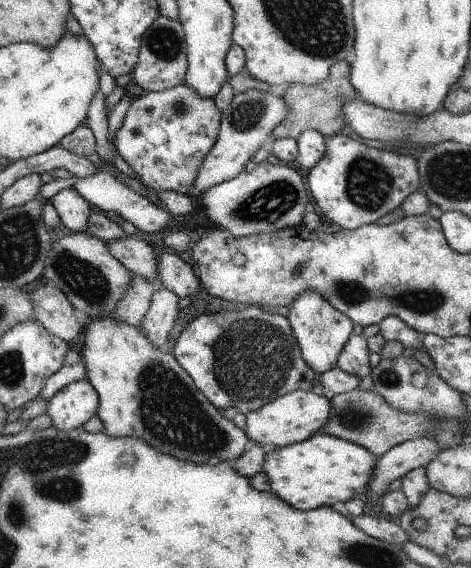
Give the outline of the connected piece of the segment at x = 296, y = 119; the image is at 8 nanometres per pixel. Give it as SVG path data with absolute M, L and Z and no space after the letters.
M340 61L330 69L329 77L323 83L315 85L289 85L277 90L282 100L288 104L290 112L282 120L282 124L272 134L272 140L288 137L297 139L304 131L317 130L322 136L328 137L337 134L346 124L342 118L342 106L348 100L358 100L350 82L350 63Z

